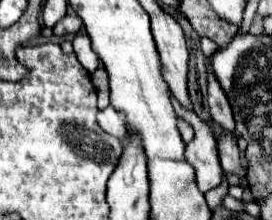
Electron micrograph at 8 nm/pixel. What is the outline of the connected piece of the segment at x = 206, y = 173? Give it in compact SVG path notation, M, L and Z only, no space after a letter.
M171 94L171 102L177 115L185 122L189 122L195 130L195 138L185 148L187 160L195 168L195 180L199 184L201 192L207 192L221 184L223 180L223 168L219 164L219 150L217 150L217 136L213 132L213 124L201 120L197 114L185 110Z

